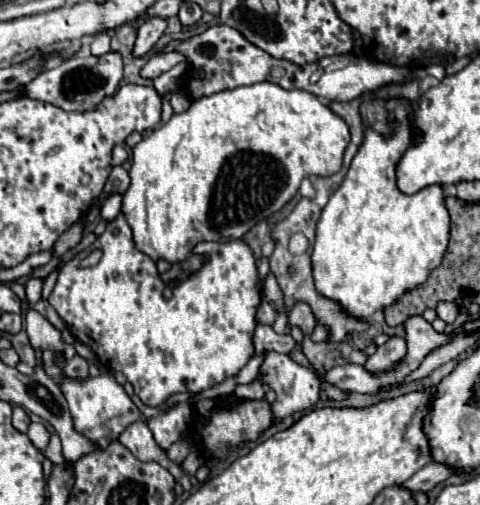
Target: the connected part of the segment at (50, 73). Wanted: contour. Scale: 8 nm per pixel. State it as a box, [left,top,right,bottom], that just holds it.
[17,52,123,112]

